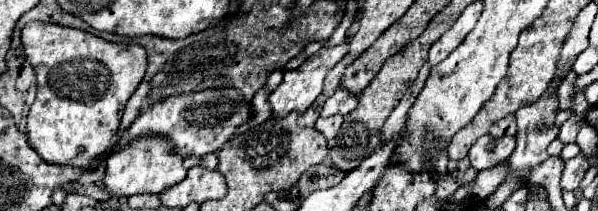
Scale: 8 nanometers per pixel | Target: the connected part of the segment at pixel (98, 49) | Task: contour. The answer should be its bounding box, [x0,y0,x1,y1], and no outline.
[22,21,146,169]

